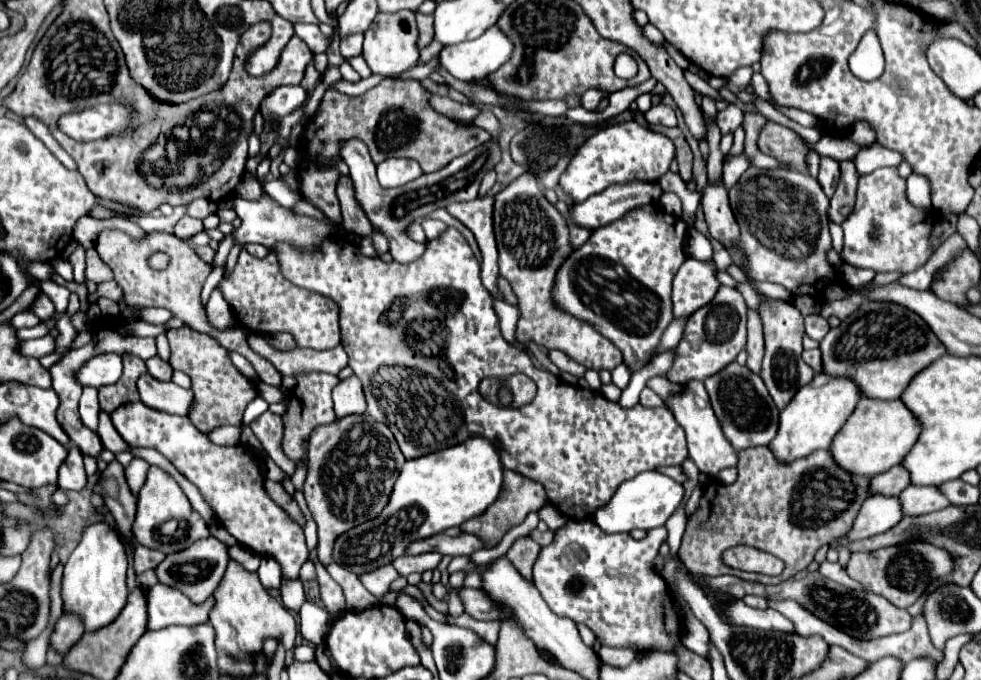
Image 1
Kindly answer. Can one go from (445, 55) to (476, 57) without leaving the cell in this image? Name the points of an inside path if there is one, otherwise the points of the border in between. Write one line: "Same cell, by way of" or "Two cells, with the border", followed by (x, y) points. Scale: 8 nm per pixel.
Same cell, by way of (453, 61)

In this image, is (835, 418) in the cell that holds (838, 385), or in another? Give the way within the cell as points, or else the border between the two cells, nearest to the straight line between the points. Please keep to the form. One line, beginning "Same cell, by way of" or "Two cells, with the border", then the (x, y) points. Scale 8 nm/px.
Same cell, by way of (830, 396)

